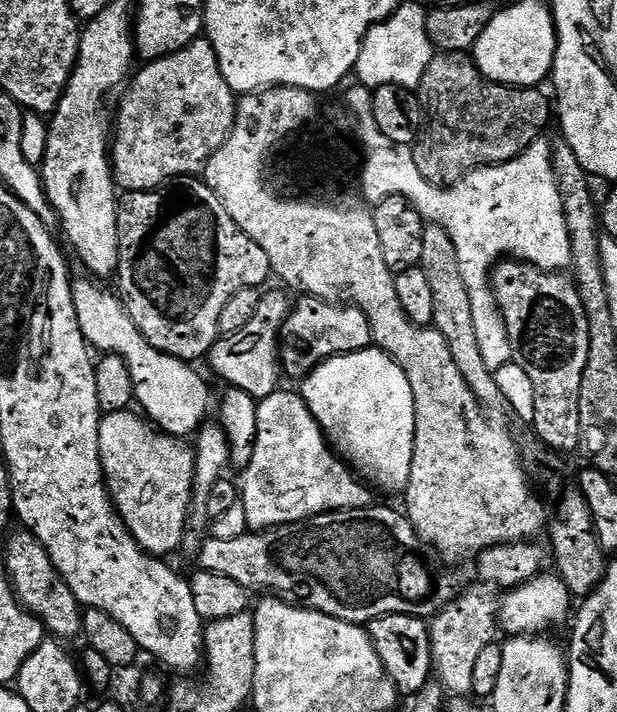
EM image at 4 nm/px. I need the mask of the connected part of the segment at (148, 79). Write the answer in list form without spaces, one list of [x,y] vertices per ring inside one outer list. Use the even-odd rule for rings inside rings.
[[[197,38],[191,44],[187,44],[182,50],[172,52],[168,56],[162,56],[159,60],[149,60],[143,65],[144,69],[135,73],[134,79],[127,85],[128,93],[120,100],[120,109],[114,112],[114,135],[110,140],[110,159],[112,161],[112,179],[125,193],[151,192],[154,188],[167,185],[181,178],[196,178],[204,171],[208,159],[226,142],[226,138],[232,129],[232,123],[236,117],[238,103],[237,93],[222,78],[222,66],[218,66],[218,54],[214,54],[214,46],[207,38]]]

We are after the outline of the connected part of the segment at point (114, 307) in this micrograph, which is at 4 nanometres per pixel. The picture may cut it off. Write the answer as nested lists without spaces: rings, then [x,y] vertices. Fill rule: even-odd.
[[[73,279],[72,301],[78,314],[78,326],[82,330],[85,340],[97,353],[120,356],[126,362],[126,366],[130,366],[130,378],[134,378],[135,403],[138,408],[140,404],[139,411],[159,431],[177,438],[188,438],[188,435],[191,437],[193,434],[199,433],[202,425],[209,419],[208,411],[212,408],[212,392],[208,389],[207,382],[192,369],[195,367],[191,363],[168,356],[165,352],[159,352],[154,346],[150,346],[150,342],[146,342],[146,338],[136,329],[134,322],[129,318],[119,295],[112,293],[111,296],[106,289],[99,288],[96,285],[99,283],[95,279],[84,279],[88,280]]]

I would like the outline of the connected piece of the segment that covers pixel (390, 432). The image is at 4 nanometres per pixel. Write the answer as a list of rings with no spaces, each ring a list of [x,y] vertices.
[[[373,346],[364,348],[361,352],[323,360],[310,375],[304,377],[302,387],[306,406],[320,424],[332,451],[347,463],[361,481],[367,482],[373,489],[403,493],[410,482],[416,437],[414,394],[404,371],[386,353]]]

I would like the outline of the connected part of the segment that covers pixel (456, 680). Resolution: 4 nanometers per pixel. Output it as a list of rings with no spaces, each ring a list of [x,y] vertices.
[[[480,592],[457,595],[437,616],[431,617],[432,663],[434,676],[445,693],[466,696],[473,691],[474,668],[482,650],[497,643],[498,604]]]

